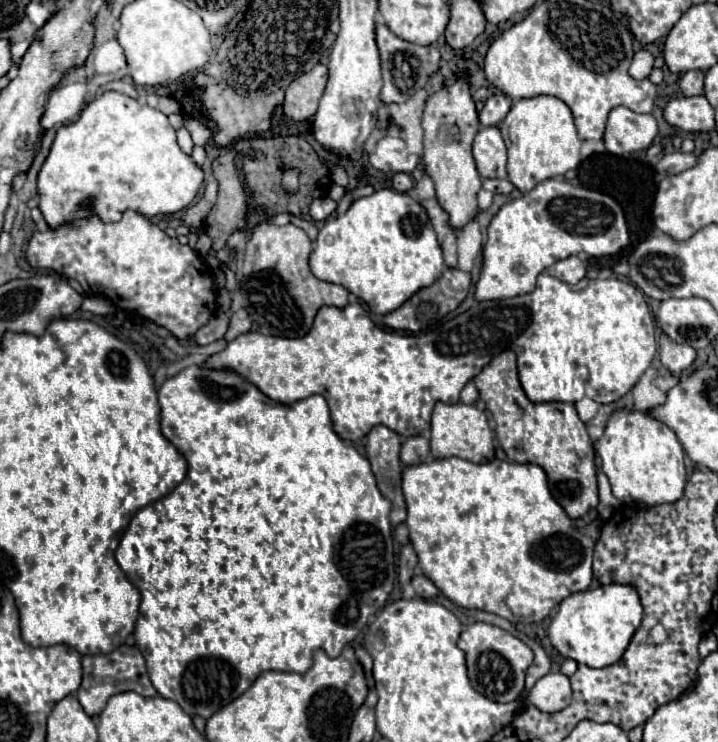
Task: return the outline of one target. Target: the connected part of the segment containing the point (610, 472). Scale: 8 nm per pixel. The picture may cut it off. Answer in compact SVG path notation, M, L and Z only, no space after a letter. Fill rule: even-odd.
M614 411L608 419L604 435L596 441L596 451L602 459L600 469L608 475L612 495L622 503L636 503L640 507L656 507L674 503L684 495L686 465L684 451L678 437L666 423L650 419L640 411Z

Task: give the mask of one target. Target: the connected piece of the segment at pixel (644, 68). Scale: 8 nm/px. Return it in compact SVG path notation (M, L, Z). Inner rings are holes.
M640 49L634 53L634 59L632 59L632 65L630 65L630 75L634 75L634 79L644 79L650 75L654 67L654 57L650 51L646 49Z

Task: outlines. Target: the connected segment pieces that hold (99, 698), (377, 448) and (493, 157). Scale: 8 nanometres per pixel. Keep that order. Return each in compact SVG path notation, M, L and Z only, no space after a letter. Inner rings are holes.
M122 645L108 655L84 655L82 657L82 673L84 675L82 675L82 685L78 687L78 701L90 717L100 715L100 711L106 707L106 701L112 695L122 693L122 691L136 691L142 697L156 695L156 689L150 683L148 669L146 669L144 657L138 651L138 647Z
M376 425L366 435L366 455L372 465L380 493L392 503L390 523L392 527L404 523L406 503L402 495L402 463L400 463L402 441L398 433L384 425Z
M482 127L474 137L472 151L482 179L506 177L506 145L498 127Z

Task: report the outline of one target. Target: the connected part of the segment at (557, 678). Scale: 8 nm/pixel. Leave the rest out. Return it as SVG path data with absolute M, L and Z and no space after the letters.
M548 673L536 681L528 701L544 713L558 713L572 701L572 687L566 675Z

